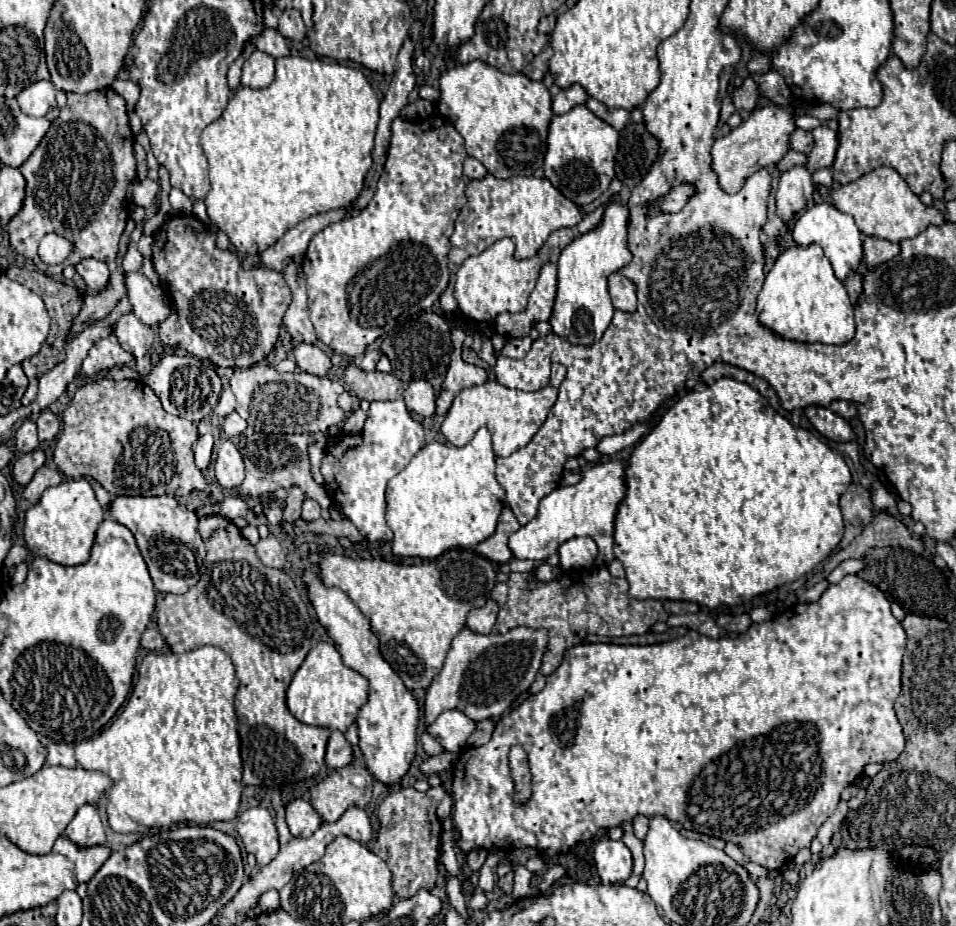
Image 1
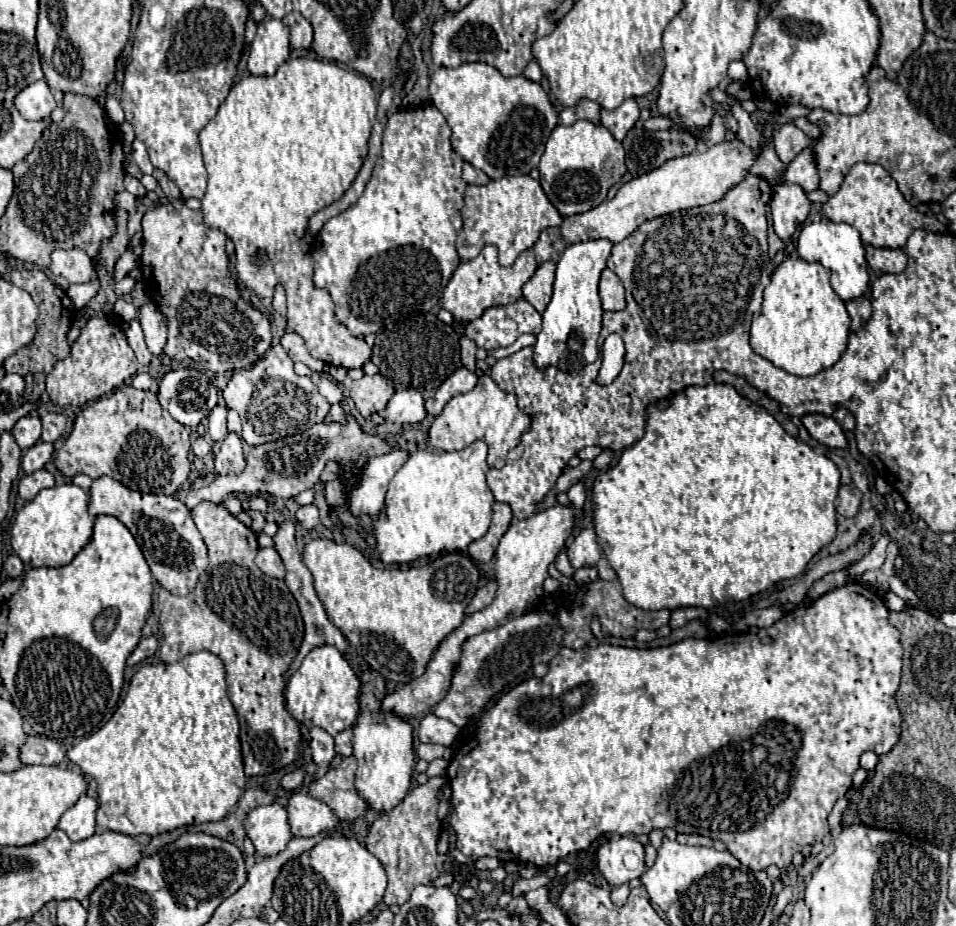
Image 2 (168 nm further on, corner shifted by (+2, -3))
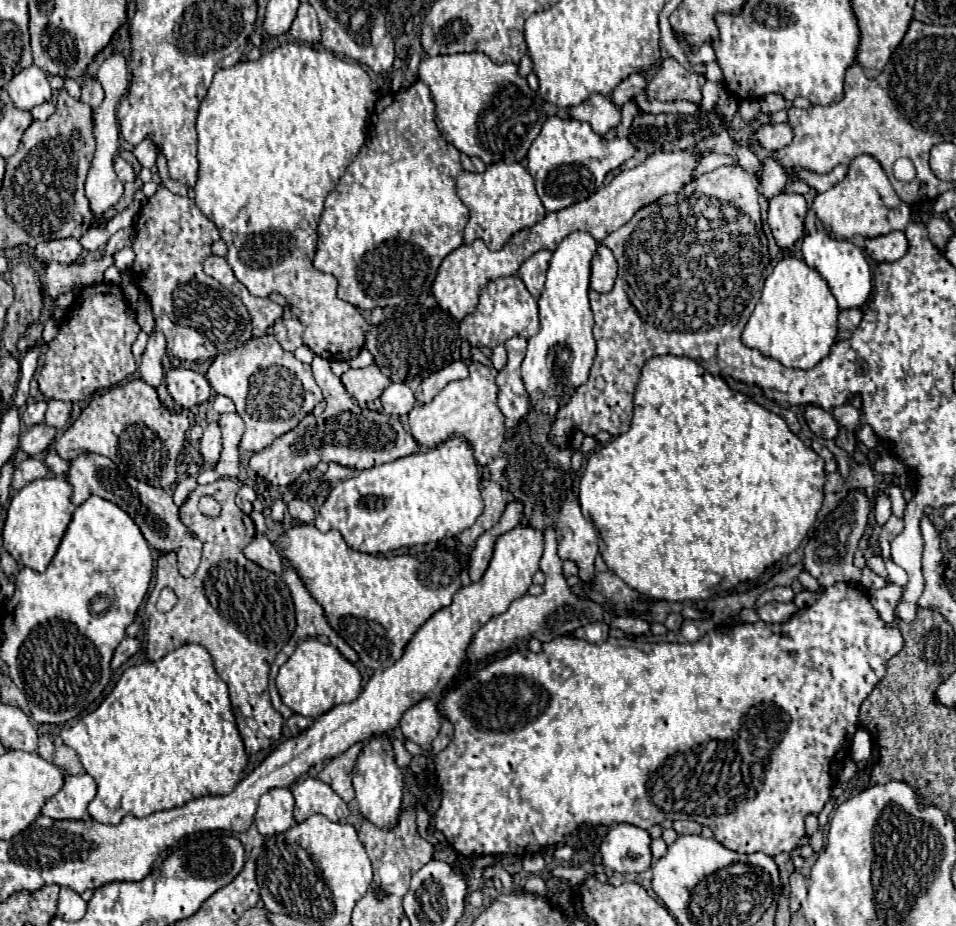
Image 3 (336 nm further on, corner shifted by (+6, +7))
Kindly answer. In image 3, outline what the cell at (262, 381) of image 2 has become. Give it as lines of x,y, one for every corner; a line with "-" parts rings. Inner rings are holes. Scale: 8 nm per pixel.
266,333
260,339
250,339
228,353
216,355
206,379
218,395
226,395
234,401
236,413
246,423
240,449
250,453
264,451
280,435
292,431
314,409
314,405
324,399
310,365
300,363
294,353
284,351
272,333

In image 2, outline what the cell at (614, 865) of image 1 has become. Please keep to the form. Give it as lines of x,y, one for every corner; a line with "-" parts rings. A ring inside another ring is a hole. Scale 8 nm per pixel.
630,837
606,841
598,849
598,869
612,887
628,883
644,873
644,847

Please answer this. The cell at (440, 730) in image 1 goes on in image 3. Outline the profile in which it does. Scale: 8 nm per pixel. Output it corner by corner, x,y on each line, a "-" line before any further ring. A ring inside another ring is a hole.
424,699
416,703
412,709
408,709
402,719
400,719
400,729
402,735
416,745
422,747
430,755
432,751
432,741
436,739
440,731
440,713
434,701

